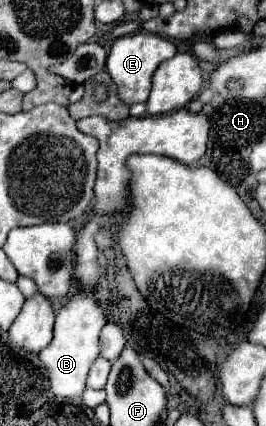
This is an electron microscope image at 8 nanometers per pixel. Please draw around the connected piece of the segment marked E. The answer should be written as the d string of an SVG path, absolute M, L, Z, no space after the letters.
M141 31L141 33L119 37L111 45L111 51L109 51L109 57L107 57L107 71L117 85L119 97L129 105L145 103L147 97L149 97L149 91L151 91L151 77L153 77L155 69L159 67L161 61L171 59L175 53L177 53L175 45L167 39L163 39L161 35Z

